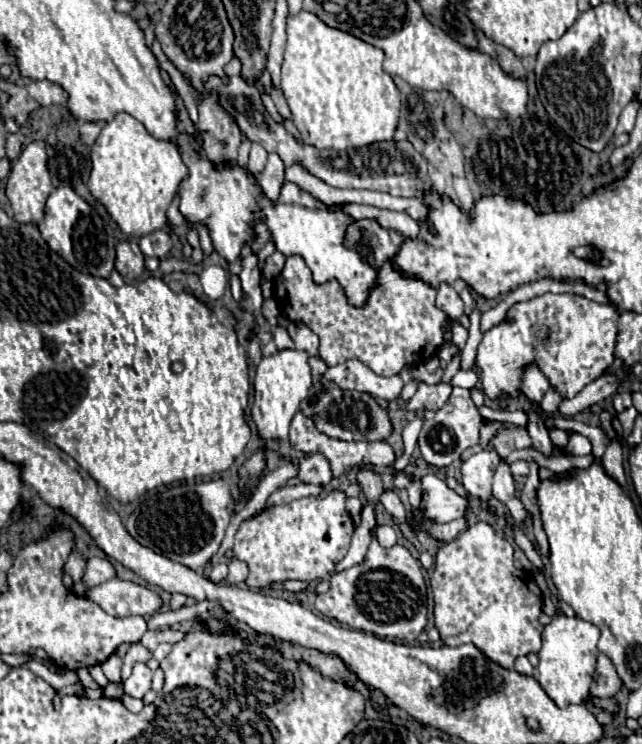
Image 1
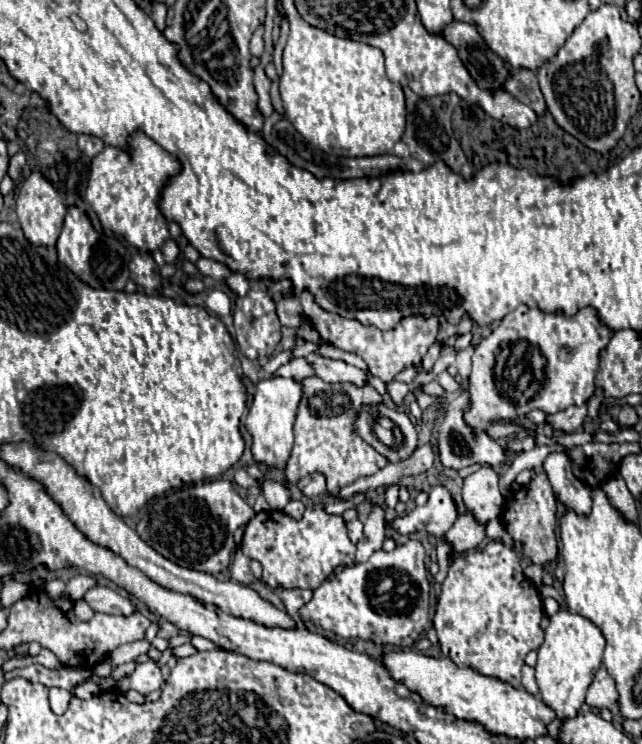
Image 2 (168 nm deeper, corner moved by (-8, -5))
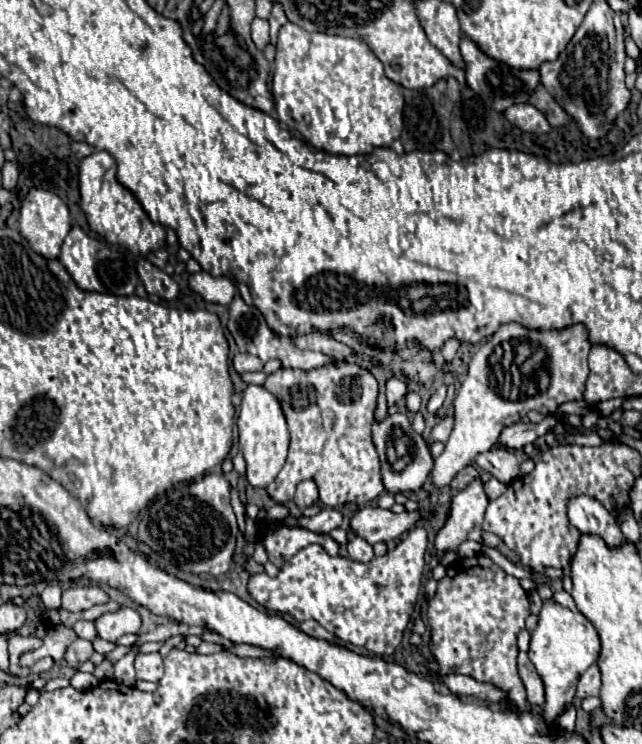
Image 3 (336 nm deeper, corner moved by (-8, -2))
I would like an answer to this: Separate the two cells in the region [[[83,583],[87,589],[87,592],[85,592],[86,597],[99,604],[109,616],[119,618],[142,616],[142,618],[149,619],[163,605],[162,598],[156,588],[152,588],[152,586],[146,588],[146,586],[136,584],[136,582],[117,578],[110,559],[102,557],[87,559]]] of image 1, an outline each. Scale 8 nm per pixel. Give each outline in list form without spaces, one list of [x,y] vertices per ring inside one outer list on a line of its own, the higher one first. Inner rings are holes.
[[[92,557],[87,559],[87,568],[85,568],[85,574],[83,583],[86,589],[98,586],[116,577],[113,564],[110,559],[102,557]]]
[[[114,577],[85,592],[86,597],[99,604],[109,616],[149,619],[162,608],[163,601],[156,588],[146,588],[136,582]]]

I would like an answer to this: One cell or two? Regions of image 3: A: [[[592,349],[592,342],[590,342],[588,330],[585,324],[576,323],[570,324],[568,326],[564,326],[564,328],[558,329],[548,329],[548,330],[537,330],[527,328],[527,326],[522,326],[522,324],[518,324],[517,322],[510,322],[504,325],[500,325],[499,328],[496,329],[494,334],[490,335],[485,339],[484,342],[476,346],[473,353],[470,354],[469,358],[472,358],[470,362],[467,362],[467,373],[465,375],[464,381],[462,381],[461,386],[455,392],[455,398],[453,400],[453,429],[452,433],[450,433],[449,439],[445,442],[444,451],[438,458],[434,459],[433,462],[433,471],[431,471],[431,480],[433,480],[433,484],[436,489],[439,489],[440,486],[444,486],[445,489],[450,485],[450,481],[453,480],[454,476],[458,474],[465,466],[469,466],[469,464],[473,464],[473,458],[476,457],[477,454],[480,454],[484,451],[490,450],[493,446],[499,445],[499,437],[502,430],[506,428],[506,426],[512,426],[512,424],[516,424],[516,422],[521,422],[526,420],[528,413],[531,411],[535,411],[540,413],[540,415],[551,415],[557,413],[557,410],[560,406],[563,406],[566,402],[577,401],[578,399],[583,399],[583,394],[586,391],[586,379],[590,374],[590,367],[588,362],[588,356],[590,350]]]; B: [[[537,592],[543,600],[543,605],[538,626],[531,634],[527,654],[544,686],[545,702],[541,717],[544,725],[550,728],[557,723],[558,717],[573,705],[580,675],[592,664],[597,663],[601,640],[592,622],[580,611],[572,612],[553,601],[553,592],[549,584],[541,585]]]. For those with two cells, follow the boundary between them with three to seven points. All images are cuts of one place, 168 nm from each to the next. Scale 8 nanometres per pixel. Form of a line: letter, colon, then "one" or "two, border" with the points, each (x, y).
A: one
B: one

